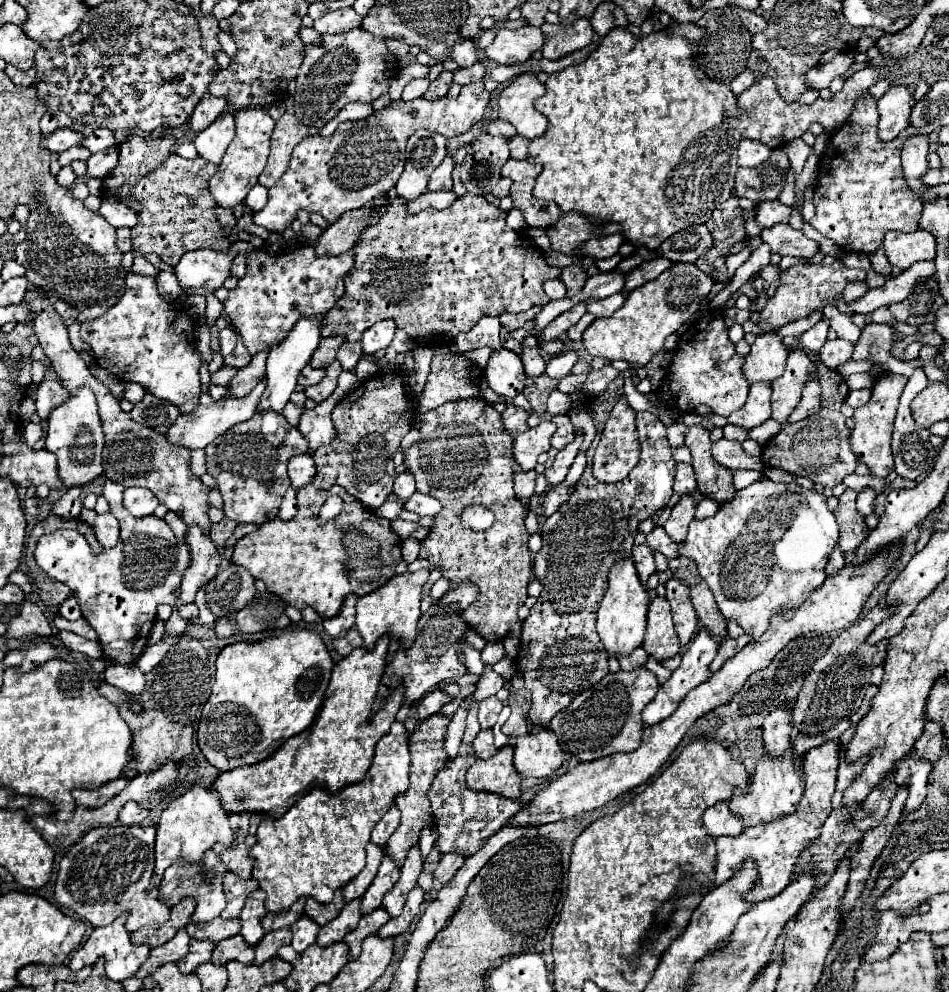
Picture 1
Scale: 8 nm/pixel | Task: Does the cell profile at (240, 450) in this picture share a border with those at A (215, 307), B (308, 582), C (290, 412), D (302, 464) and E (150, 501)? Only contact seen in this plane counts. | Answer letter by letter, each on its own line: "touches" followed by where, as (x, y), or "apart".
A: apart
B: touches (268, 520)
C: touches (287, 419)
D: touches (289, 461)
E: apart

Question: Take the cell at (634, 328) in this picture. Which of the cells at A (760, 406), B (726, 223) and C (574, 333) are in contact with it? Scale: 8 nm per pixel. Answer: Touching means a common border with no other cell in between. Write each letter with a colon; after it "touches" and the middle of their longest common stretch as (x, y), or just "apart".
A: apart
B: touches (707, 274)
C: touches (587, 328)

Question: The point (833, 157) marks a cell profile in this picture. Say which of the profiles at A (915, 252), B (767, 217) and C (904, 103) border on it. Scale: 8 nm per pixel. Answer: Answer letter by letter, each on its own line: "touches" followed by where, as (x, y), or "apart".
A: touches (898, 230)
B: apart
C: touches (877, 127)

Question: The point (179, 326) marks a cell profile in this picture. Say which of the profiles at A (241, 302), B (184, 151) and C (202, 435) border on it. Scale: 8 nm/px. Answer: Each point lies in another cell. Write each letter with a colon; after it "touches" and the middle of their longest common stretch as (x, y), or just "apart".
A: apart
B: apart
C: touches (190, 411)

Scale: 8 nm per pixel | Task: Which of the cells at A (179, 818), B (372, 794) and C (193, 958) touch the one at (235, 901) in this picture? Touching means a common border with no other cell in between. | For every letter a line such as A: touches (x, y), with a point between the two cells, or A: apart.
A: apart
B: touches (256, 881)
C: apart

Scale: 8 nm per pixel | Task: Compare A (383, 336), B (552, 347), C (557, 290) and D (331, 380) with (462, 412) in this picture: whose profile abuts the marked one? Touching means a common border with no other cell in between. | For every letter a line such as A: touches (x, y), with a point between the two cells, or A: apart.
A: apart
B: apart
C: apart
D: apart

